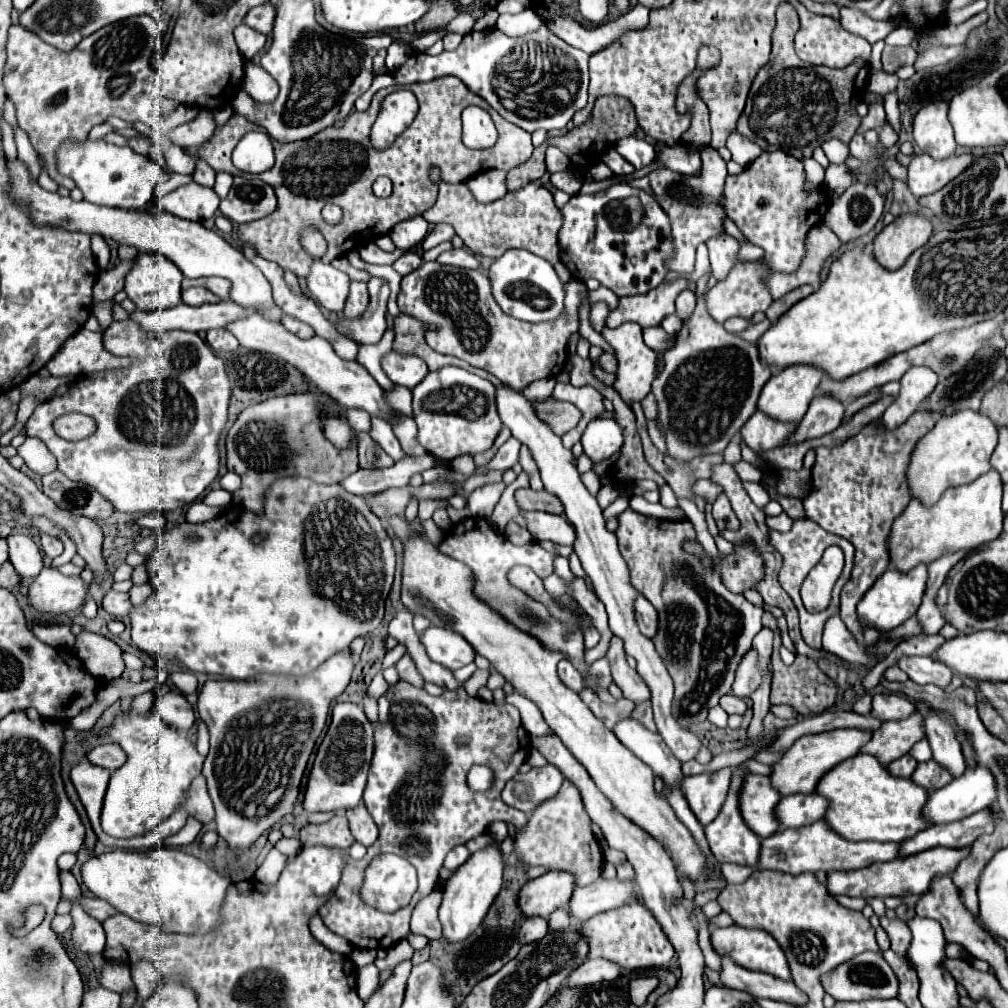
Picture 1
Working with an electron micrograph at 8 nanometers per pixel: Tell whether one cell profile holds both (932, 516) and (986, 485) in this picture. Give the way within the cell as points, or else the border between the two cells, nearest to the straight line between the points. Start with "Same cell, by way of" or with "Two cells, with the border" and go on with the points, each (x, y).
Same cell, by way of (959, 504)

